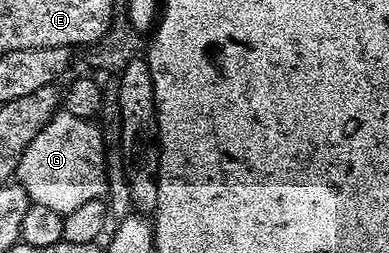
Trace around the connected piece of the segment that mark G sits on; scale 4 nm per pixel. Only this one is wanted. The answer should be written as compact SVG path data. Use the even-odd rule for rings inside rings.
M61 110L30 141L16 175L32 203L46 205L46 209L65 216L86 205L86 201L105 194L108 171L104 168L104 139L96 125L91 119L74 117L69 111Z

